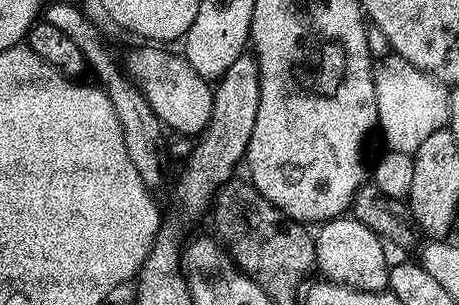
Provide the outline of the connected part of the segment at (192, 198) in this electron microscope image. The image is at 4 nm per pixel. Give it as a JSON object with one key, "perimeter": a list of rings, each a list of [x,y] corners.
{"perimeter":[[[253,54],[237,57],[213,88],[212,117],[206,130],[197,136],[194,151],[184,160],[186,168],[174,187],[174,199],[178,207],[194,219],[211,210],[218,190],[235,178],[234,170],[246,158],[248,141],[252,137],[252,125],[256,125],[256,109],[260,109],[260,73],[258,60]]]}

